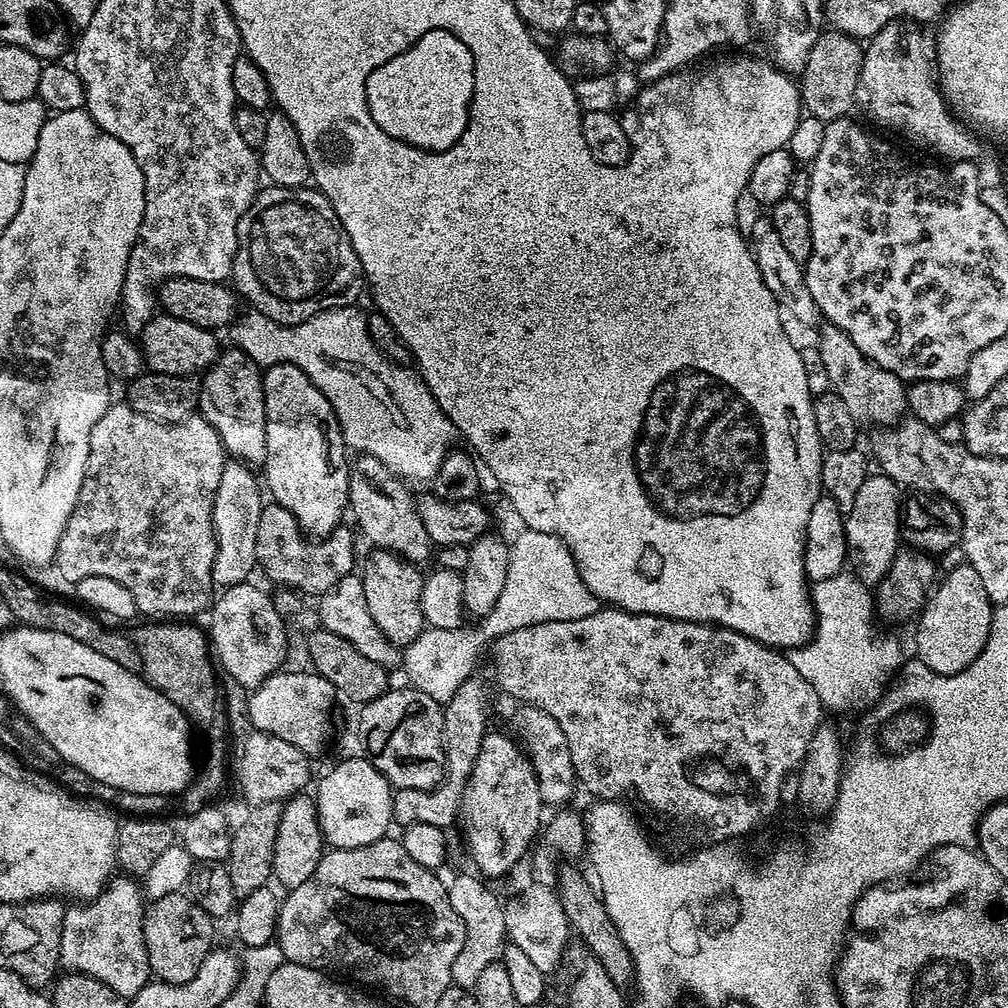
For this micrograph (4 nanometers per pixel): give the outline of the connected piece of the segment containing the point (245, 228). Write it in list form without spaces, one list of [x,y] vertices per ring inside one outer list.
[[[315,187],[277,188],[257,191],[252,205],[242,214],[238,226],[238,250],[232,263],[231,283],[235,291],[249,300],[251,307],[266,318],[283,324],[300,324],[327,308],[346,308],[357,303],[366,281],[360,271],[360,259],[326,197]]]

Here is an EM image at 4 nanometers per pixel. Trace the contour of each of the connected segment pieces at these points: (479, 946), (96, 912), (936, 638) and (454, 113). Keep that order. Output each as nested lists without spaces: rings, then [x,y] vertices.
[[[479,875],[476,876],[456,876],[446,884],[450,906],[454,906],[458,918],[462,918],[466,926],[466,942],[462,942],[462,951],[458,958],[454,958],[452,971],[452,982],[457,988],[475,989],[482,970],[486,970],[486,966],[497,963],[503,957],[506,941],[509,939],[501,898],[499,900],[483,884],[485,881]]]
[[[120,874],[95,898],[73,903],[71,907],[65,911],[62,922],[60,968],[98,978],[98,982],[106,982],[110,990],[125,998],[136,996],[138,990],[150,983],[152,971],[144,937],[146,900],[141,885]]]
[[[963,563],[945,575],[931,593],[924,609],[917,617],[916,652],[917,659],[930,670],[943,676],[960,673],[985,648],[992,629],[994,605],[986,594],[977,572]]]
[[[445,28],[422,34],[418,42],[414,42],[414,46],[390,58],[390,62],[382,62],[366,82],[368,109],[374,122],[378,122],[378,126],[386,134],[390,134],[393,140],[401,140],[415,148],[437,154],[451,151],[453,145],[467,130],[475,92],[476,67],[473,52],[461,39]]]

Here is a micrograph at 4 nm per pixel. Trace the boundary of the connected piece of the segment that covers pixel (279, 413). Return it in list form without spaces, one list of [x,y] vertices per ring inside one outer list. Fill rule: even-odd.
[[[270,364],[263,369],[266,410],[266,458],[263,479],[271,499],[282,505],[312,538],[323,538],[341,527],[348,503],[350,456],[330,402],[302,369]]]

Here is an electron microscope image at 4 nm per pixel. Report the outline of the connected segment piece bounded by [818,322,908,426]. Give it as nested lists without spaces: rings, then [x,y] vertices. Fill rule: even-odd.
[[[824,322],[819,325],[819,330],[820,341],[818,341],[818,347],[822,354],[822,363],[826,365],[826,374],[830,374],[830,382],[832,383],[831,391],[840,396],[842,402],[846,402],[846,410],[850,410],[850,414],[856,419],[857,425],[895,425],[906,412],[908,393],[906,391],[905,381],[899,380],[894,374],[890,374],[890,370],[882,370],[873,360],[868,360],[866,354],[862,354],[862,350],[854,344],[852,339],[842,330],[838,330],[838,326]]]

